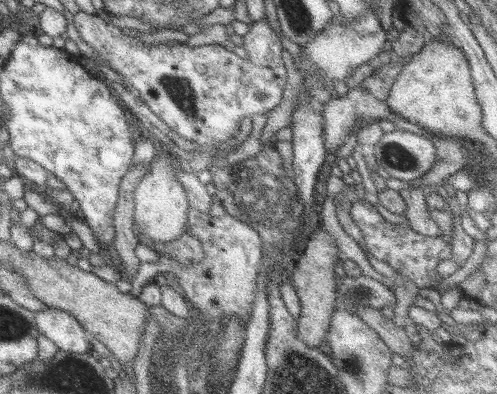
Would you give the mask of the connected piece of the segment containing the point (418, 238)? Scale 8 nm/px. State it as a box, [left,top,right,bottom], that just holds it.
[349,199,452,289]

